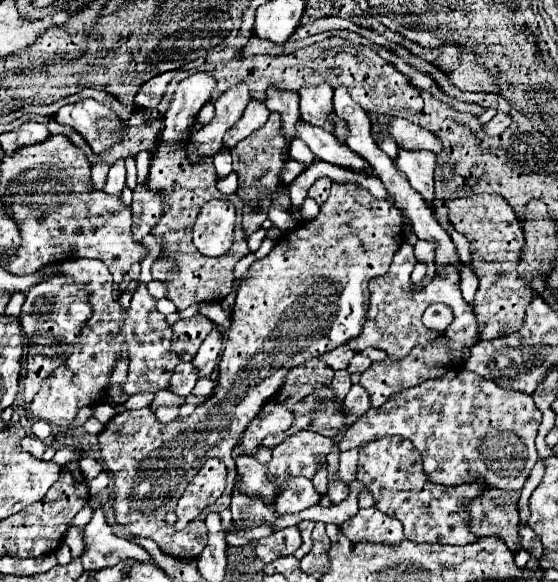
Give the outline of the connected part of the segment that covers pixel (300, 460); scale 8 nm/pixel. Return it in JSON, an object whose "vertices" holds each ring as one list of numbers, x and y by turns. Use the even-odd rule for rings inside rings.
{"vertices":[[297,431,291,437,287,437,281,445,277,445,273,449,273,457,269,463,259,463,257,457,253,455,239,455,235,457,237,463,237,479,239,479,239,489,249,495,249,497,257,497,261,499,265,505,273,505,273,501,277,499,277,489,281,489,281,485,289,479,289,477,307,477,313,479,317,469,327,467,327,455,333,451,335,441,329,437,321,437,319,433,313,431],[319,457,323,461,319,461]]}

